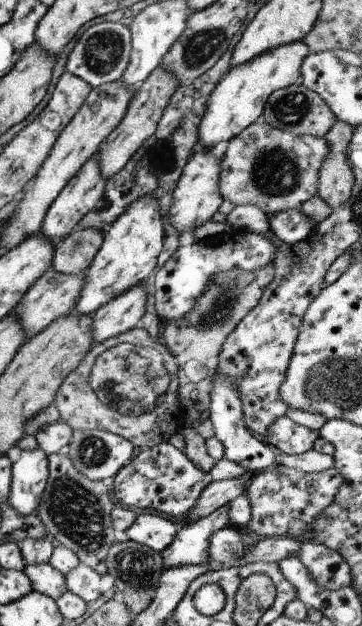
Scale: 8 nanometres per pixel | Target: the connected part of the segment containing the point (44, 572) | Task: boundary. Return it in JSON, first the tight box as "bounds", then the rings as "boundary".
{"bounds":[22,563,66,599],"boundary":[[[49,563],[24,565],[22,571],[29,579],[32,590],[39,594],[55,599],[66,591],[64,575],[55,570]]]}

